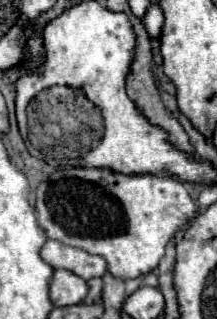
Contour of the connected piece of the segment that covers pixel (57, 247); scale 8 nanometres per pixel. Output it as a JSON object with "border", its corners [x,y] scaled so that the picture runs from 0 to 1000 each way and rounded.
{"border":[[[217,749],[189,781],[189,812],[244,843],[309,843],[373,875],[410,881],[429,868],[475,868],[493,850],[493,824],[456,799],[419,799],[382,781],[318,774],[281,755]]]}

